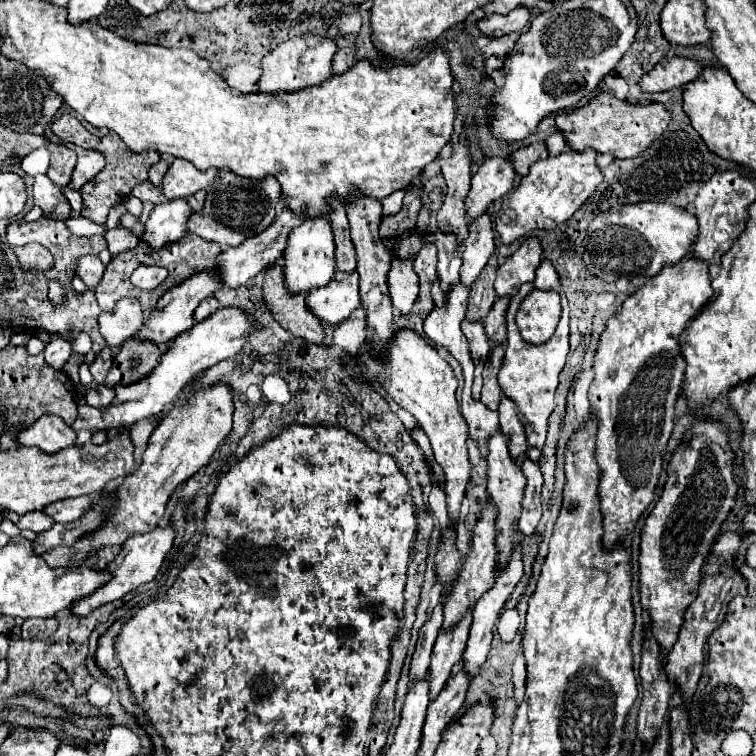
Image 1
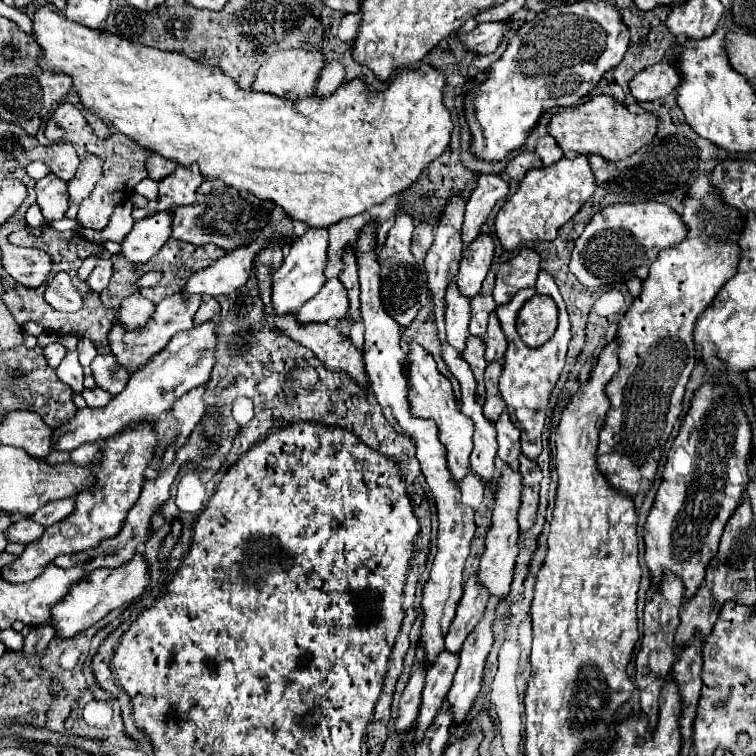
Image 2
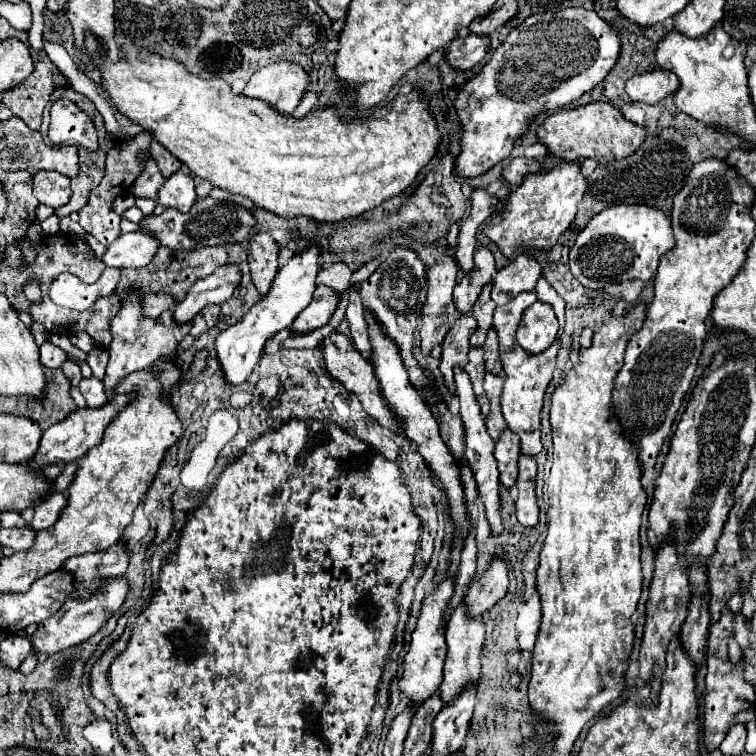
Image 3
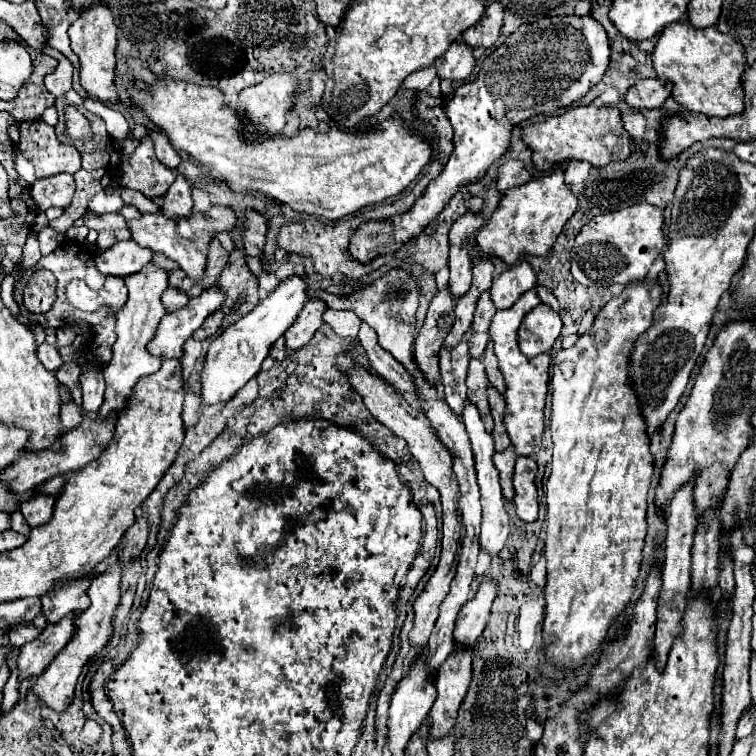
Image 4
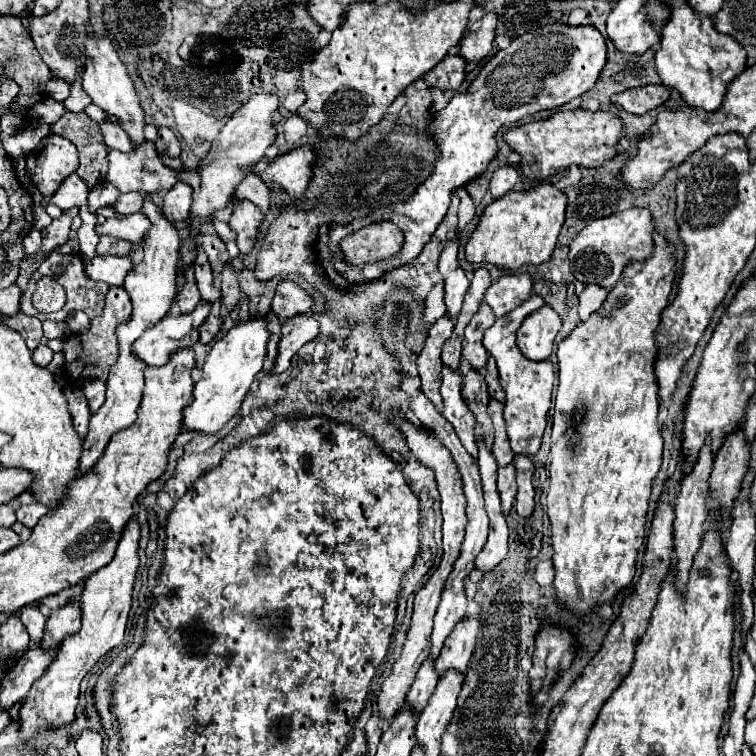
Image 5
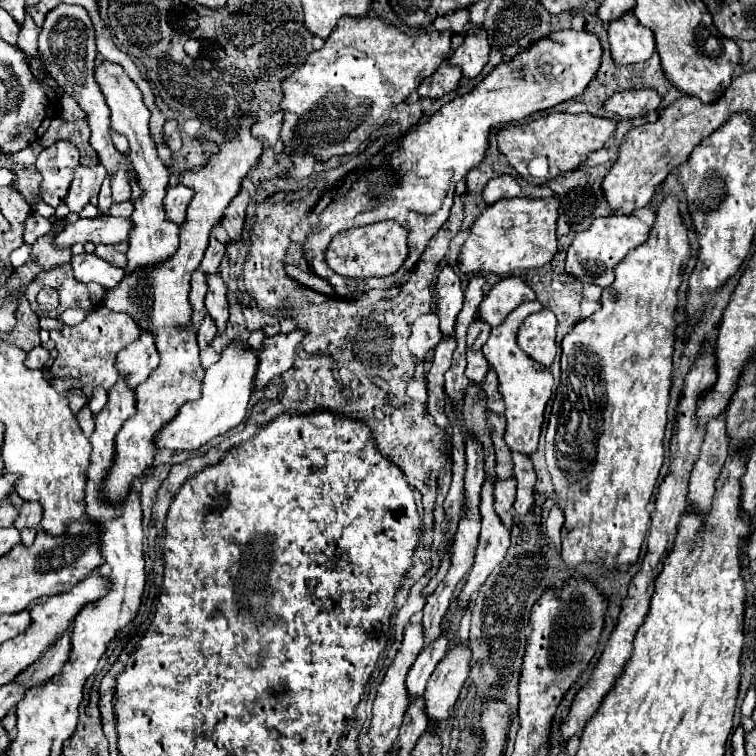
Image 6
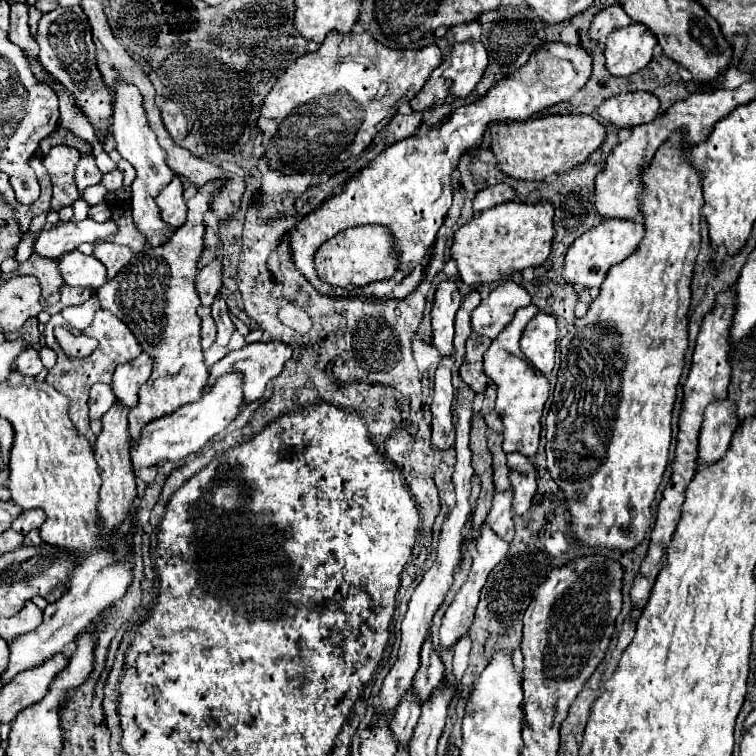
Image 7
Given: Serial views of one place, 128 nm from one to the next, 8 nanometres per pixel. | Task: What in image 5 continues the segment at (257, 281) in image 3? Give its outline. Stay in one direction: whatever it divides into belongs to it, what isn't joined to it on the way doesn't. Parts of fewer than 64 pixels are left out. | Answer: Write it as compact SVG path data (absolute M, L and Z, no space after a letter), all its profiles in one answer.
M240 200L234 204L234 212L230 218L230 228L236 232L236 244L242 254L248 254L254 248L258 226L262 224L264 214L248 200Z

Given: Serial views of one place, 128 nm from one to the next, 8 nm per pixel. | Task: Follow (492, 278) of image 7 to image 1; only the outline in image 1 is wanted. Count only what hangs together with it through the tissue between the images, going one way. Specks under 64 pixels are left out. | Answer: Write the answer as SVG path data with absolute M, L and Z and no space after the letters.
M594 148L584 152L568 150L532 164L528 176L524 176L518 188L504 198L496 216L496 230L502 242L512 244L514 240L528 236L532 230L552 230L566 222L590 198L604 178L596 166L596 156L598 152Z

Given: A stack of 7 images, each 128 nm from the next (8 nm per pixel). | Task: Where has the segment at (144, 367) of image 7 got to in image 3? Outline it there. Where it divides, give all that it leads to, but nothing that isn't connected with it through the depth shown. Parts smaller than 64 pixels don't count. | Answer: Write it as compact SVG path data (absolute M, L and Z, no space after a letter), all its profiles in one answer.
M224 264L224 268L218 268L216 272L212 272L212 276L206 276L204 280L196 280L196 284L192 284L186 298L176 304L174 320L180 324L188 322L204 306L226 302L238 288L238 284L240 268L236 268L236 264Z

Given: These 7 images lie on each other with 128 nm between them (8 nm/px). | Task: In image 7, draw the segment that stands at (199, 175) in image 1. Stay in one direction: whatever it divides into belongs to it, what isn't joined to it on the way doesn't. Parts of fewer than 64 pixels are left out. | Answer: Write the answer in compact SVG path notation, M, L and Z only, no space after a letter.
M174 176L174 180L158 194L156 202L160 206L160 216L168 226L178 228L178 226L184 224L186 202L184 202L184 196L182 196L182 182L180 182L178 176Z

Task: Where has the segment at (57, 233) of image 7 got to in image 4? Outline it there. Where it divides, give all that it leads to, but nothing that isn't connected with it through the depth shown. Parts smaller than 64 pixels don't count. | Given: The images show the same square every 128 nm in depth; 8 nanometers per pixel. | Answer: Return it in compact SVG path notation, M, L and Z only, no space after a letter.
M212 206L208 212L192 214L188 218L180 218L178 222L172 218L166 218L162 214L144 214L140 220L128 222L128 228L132 232L132 238L140 246L148 246L154 252L164 252L168 258L178 262L178 266L192 278L200 278L206 266L206 252L210 240L220 232L232 232L236 230L236 214L228 206Z

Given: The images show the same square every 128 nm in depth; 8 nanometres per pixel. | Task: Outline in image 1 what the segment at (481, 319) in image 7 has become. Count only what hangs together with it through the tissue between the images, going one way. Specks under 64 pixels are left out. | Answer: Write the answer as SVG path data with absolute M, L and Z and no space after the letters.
M526 238L522 246L506 258L506 262L498 268L498 278L496 278L496 294L498 296L514 296L518 288L524 282L534 280L534 272L538 264L542 262L542 246L538 238Z

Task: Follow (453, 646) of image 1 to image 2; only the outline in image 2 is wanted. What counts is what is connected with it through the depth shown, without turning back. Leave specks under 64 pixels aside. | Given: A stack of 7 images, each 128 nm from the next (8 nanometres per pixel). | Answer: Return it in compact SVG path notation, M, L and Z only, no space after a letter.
M440 652L440 656L436 658L436 664L432 664L432 668L428 668L428 676L426 676L426 686L422 692L422 706L420 706L420 714L418 714L418 722L416 722L416 742L422 740L426 728L432 724L436 712L442 708L446 694L452 686L452 678L454 672L458 668L458 656L454 652Z

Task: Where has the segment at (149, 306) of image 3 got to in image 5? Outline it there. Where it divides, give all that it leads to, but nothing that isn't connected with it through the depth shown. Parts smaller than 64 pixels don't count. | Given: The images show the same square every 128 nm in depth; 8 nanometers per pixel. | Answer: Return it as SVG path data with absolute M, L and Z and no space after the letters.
M186 282L184 286L180 286L180 290L176 292L176 306L180 308L182 314L192 312L192 308L196 308L196 304L200 302L200 292L196 288L196 282Z

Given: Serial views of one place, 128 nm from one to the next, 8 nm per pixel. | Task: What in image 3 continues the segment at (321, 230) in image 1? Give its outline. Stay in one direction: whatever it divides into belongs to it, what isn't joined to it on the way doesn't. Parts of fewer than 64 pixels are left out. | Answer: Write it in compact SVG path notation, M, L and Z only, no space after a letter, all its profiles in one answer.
M310 244L306 250L294 254L276 274L268 294L256 302L246 316L242 318L240 324L228 326L224 332L218 334L216 338L216 352L218 352L218 360L222 364L222 370L226 374L226 380L232 384L240 384L244 380L248 380L248 376L252 374L262 348L266 344L266 340L270 336L274 336L276 332L292 326L294 318L310 304L312 294L316 290L316 276L320 270L320 246L318 244Z

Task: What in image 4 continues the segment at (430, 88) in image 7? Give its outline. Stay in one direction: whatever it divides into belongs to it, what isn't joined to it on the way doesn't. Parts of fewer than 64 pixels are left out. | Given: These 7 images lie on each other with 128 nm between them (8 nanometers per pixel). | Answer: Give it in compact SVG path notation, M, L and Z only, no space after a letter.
M454 42L446 50L446 54L440 56L440 60L436 60L434 66L436 66L440 78L466 80L476 66L474 48L470 48L468 44L462 44L462 42Z

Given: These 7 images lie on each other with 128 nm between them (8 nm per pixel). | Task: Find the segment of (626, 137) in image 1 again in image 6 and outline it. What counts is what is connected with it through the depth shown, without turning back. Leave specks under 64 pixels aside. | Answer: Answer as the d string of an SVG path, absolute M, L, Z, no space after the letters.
M550 112L538 120L526 124L510 124L498 130L498 148L506 156L508 164L522 176L528 176L528 160L534 156L544 156L550 164L550 172L546 180L552 180L568 170L576 170L592 152L606 146L608 138L614 134L616 122L610 118L598 118L588 112L584 114L568 114L568 112Z

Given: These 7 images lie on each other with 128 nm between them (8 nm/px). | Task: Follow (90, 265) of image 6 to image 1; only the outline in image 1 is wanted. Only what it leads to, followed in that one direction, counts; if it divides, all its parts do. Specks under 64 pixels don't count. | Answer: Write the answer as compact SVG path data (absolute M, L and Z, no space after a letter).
M168 200L164 204L156 204L150 212L144 232L144 242L152 248L162 248L164 244L182 240L188 234L188 218L192 208L186 200Z

